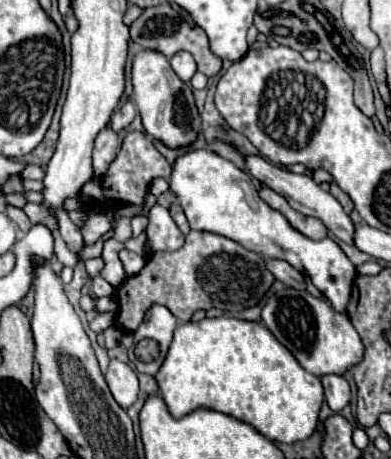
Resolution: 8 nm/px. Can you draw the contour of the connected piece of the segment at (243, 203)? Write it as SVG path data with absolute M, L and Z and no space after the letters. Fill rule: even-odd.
M209 149L187 151L173 163L169 189L171 193L175 193L179 205L183 207L191 229L229 237L263 257L285 259L311 277L313 285L331 301L335 311L346 312L351 283L357 271L341 251L341 247L329 237L311 241L309 237L295 231L279 211L273 211L259 197L251 177L231 161L219 157Z

